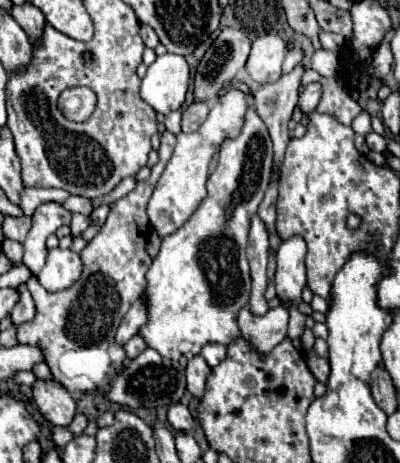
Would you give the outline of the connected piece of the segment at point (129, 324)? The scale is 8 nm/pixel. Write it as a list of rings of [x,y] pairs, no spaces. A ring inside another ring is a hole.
[[[138,299],[130,309],[128,313],[124,315],[118,331],[116,331],[116,343],[118,345],[126,345],[126,341],[130,337],[134,337],[138,333],[138,329],[146,323],[146,315],[144,315],[144,301]]]

